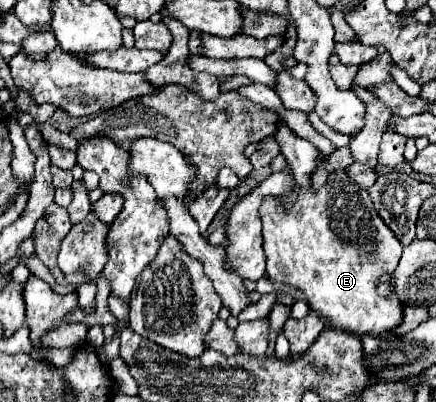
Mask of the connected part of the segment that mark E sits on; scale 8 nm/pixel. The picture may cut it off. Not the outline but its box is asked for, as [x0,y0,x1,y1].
[260,126,402,336]

